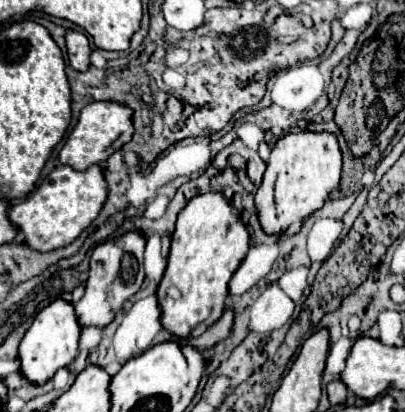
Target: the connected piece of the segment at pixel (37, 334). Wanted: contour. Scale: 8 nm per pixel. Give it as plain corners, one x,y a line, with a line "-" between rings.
55,300
53,304
49,304
47,308
43,308
31,328
25,332
21,344
19,344
19,362
21,362
21,376
25,380
29,380
31,384
43,386
59,368
65,368
73,362
73,358
79,352
79,336
81,336
81,326
77,322
75,310
69,302
65,300

